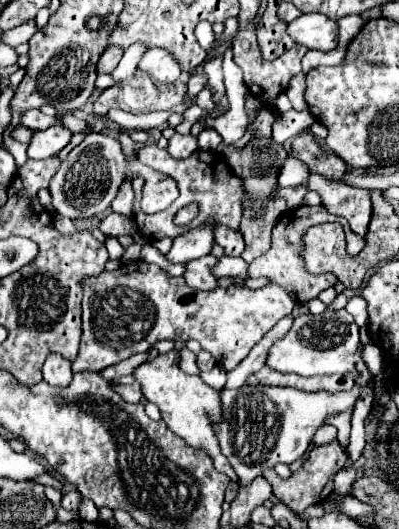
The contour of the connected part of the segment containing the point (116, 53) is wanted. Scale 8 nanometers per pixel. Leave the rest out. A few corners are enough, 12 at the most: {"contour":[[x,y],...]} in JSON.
{"contour":[[121,49],[103,51],[97,61],[97,75],[111,73],[123,57]]}

